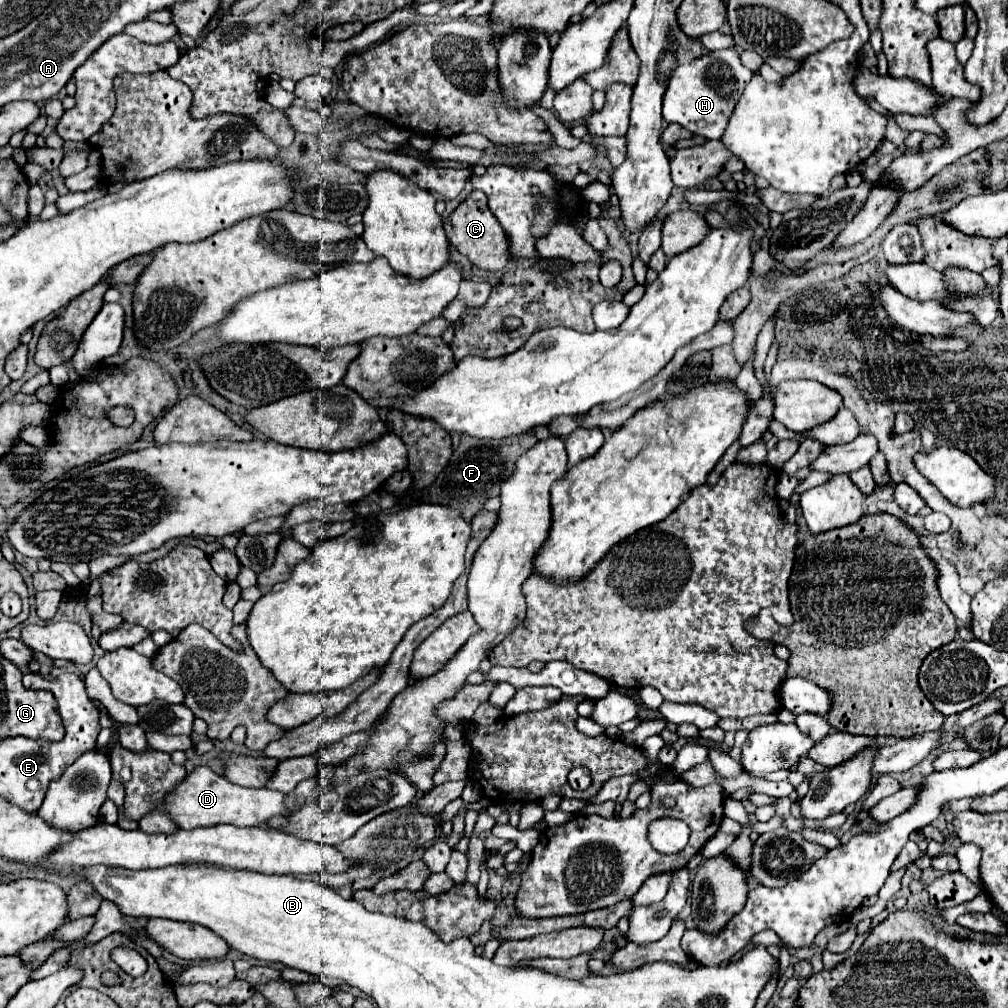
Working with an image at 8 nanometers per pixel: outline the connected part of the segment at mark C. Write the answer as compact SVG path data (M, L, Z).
M474 190L446 220L444 220L444 230L454 248L458 248L460 254L464 254L474 266L478 266L484 272L496 272L504 270L504 266L512 260L510 254L510 240L504 228L500 226L498 218L492 216L488 208L488 200L484 192Z

